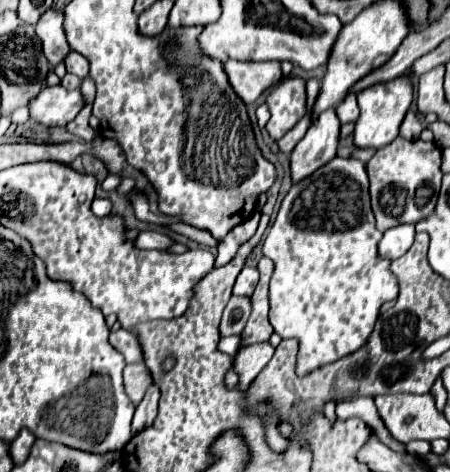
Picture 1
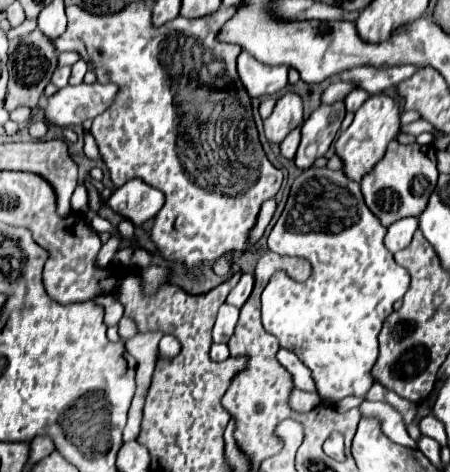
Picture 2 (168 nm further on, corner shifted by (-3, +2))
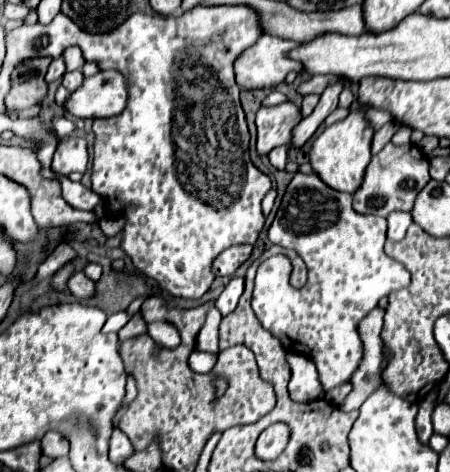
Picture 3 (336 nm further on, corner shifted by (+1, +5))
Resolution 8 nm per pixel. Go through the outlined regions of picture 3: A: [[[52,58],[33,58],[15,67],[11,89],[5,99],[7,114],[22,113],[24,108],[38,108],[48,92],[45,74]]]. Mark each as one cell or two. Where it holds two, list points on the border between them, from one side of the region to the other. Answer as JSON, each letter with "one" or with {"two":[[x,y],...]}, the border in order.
{"A":"one"}

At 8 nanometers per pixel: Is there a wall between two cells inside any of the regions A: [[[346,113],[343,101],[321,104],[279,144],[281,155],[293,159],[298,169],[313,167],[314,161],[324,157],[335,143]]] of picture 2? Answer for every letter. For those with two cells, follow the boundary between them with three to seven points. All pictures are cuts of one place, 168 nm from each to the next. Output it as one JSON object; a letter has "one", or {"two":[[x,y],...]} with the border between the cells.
{"A":{"two":[[301,126],[299,145],[295,150],[293,158]]}}

